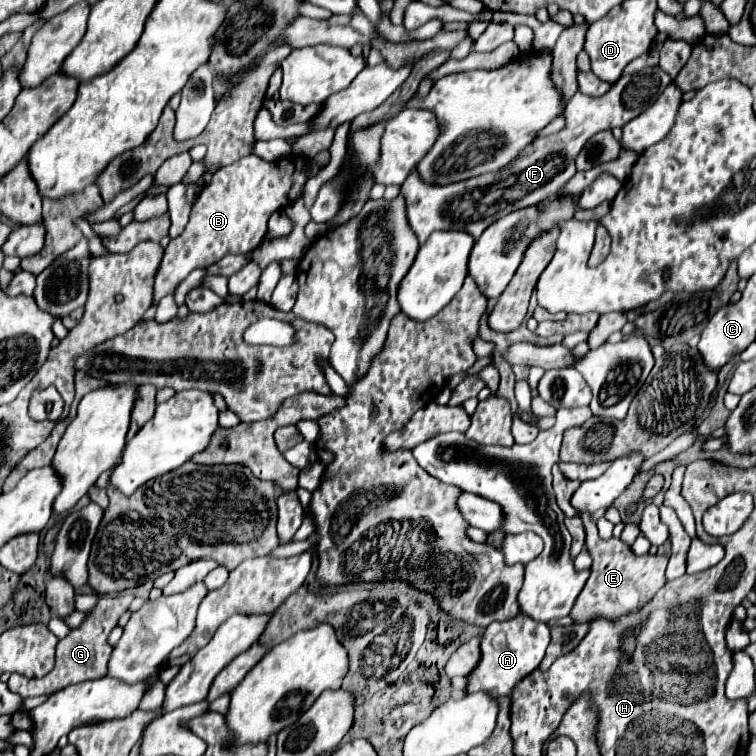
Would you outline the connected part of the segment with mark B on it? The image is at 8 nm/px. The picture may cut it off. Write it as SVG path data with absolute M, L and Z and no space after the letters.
M246 155L232 165L218 169L214 177L206 173L200 187L208 187L192 205L190 221L184 233L176 239L170 239L168 247L164 249L164 257L154 283L154 303L164 295L170 295L176 285L184 281L186 275L194 269L208 267L230 253L246 255L248 251L256 249L266 235L268 217L276 209L286 207L302 195L306 183L304 167L306 159L300 155L290 155L276 163L268 163L264 159L258 159L256 155Z

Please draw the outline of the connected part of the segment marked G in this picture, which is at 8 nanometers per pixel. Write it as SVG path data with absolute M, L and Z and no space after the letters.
M102 595L98 605L90 611L88 619L80 627L72 629L72 633L68 637L58 641L54 669L48 675L44 675L42 679L28 679L28 677L22 677L22 675L14 673L8 681L10 691L18 693L20 697L36 697L36 695L42 695L42 693L60 691L60 689L64 689L72 683L104 677L106 675L106 665L108 665L110 655L112 655L112 645L108 643L108 635L118 625L118 619L128 611L132 599L134 599L134 595L118 595L118 597Z

